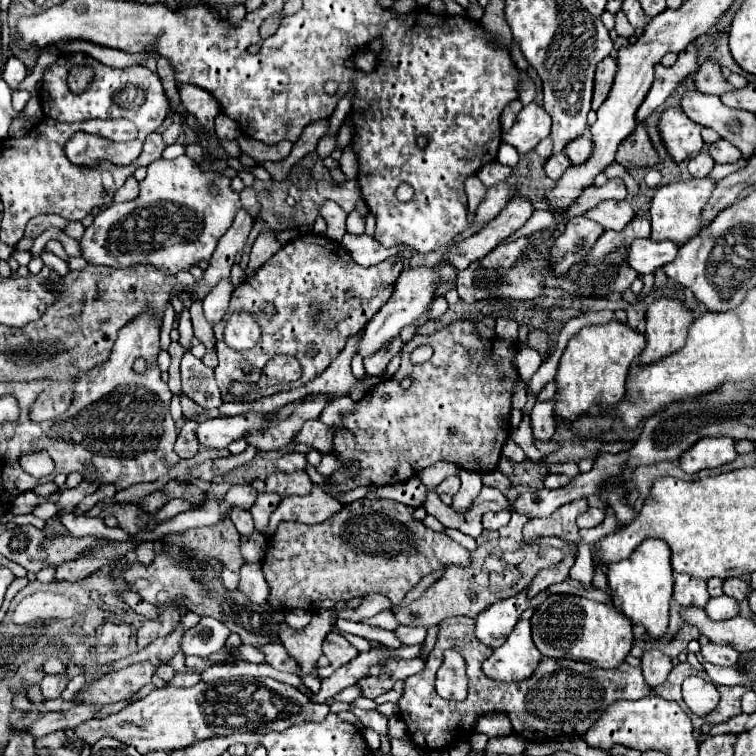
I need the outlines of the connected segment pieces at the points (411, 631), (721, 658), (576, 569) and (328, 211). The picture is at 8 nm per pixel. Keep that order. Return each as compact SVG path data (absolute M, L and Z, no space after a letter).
M399 627L397 631L395 631L395 635L403 641L403 643L407 643L407 645L421 645L423 641L425 641L425 635L427 635L427 629L423 629L423 627Z
M707 643L705 647L701 647L701 655L715 665L721 667L733 667L739 659L739 653L733 647L727 645L715 645L715 643Z
M585 545L585 549L579 549L579 551L581 551L581 553L579 553L579 559L577 559L577 563L573 565L573 569L571 569L571 579L589 585L591 579L593 579L593 557L591 557L591 547Z
M323 201L321 207L319 207L319 215L327 223L327 233L325 235L331 241L341 241L341 237L345 235L345 219L347 219L347 213L335 201Z

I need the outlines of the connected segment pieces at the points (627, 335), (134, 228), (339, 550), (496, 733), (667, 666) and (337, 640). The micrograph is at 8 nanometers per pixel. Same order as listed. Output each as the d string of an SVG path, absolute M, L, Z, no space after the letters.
M611 321L605 325L583 327L575 337L569 339L555 375L555 419L577 421L591 409L605 409L621 403L625 397L625 377L631 363L645 349L645 337L633 331L629 325Z
M187 155L173 161L157 159L147 167L147 177L139 183L141 191L137 199L113 203L95 215L95 221L79 241L83 259L91 265L107 267L151 263L171 275L187 271L201 259L211 259L219 237L231 227L241 209L239 195L229 183L217 171L201 171Z
M359 499L317 525L279 523L263 559L263 573L269 583L267 603L279 611L303 609L313 613L317 607L333 609L337 601L381 593L393 605L399 605L423 575L443 565L465 567L471 563L465 547L445 533L427 529L411 513L413 507L397 501Z
M489 711L489 713L483 713L475 721L475 731L477 733L485 733L487 737L501 737L501 735L509 735L511 733L511 723L509 723L507 715Z
M649 649L641 657L641 669L643 677L649 687L657 687L659 683L665 683L669 671L673 669L669 657L661 657L659 649Z
M331 629L323 641L323 655L327 657L327 665L317 669L321 679L329 677L335 669L339 669L345 663L349 663L351 659L355 659L359 655L359 651L351 643L347 643L345 637L337 633L337 629Z

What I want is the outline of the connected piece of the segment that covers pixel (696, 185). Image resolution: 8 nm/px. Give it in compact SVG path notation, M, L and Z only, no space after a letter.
M707 177L703 179L689 179L679 181L675 185L667 185L657 189L653 201L651 201L651 239L655 241L675 241L675 243L687 243L701 231L699 215L703 207L707 205L707 199L711 197L711 191L715 189L715 183Z

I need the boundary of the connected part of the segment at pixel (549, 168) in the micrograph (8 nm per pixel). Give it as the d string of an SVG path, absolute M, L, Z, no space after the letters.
M557 153L557 155L551 155L549 159L547 159L547 163L545 163L545 173L553 179L553 181L557 181L557 179L561 179L561 175L563 175L563 171L567 169L567 167L571 167L571 161L567 159L567 155L563 155L563 153Z

